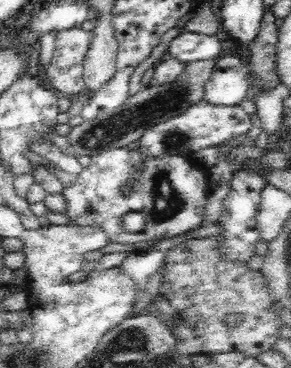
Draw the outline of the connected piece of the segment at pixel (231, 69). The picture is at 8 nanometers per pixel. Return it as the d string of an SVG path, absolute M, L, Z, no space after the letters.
M227 55L215 63L211 78L206 81L203 100L219 105L237 105L246 96L249 80L242 71L242 61Z

